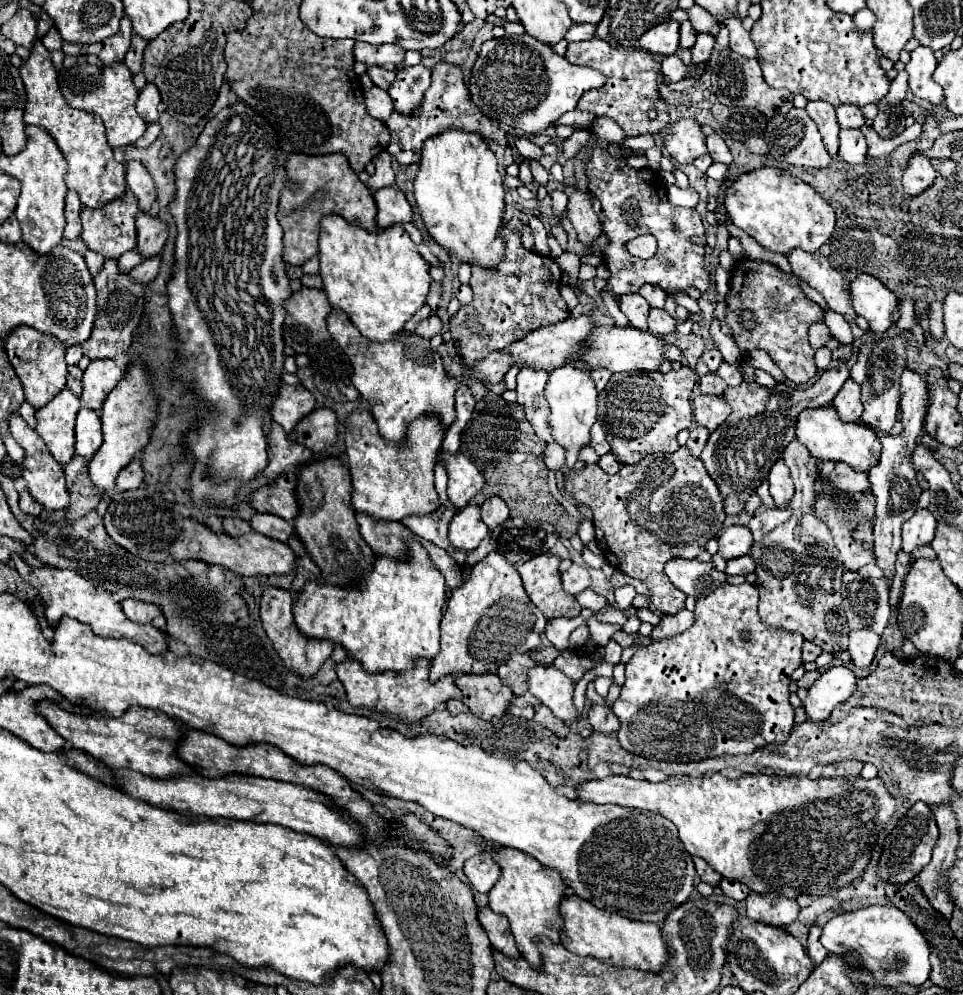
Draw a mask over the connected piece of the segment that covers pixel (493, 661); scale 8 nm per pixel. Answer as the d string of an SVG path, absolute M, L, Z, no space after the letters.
M490 552L474 566L470 578L450 594L440 624L442 650L430 668L432 684L444 676L492 674L512 652L538 650L546 624L548 620L524 592L518 570L498 552Z

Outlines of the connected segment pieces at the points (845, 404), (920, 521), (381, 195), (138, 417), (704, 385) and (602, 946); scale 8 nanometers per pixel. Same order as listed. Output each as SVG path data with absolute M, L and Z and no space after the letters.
M850 378L842 388L840 392L836 394L832 406L838 410L840 418L842 420L860 420L862 416L862 410L864 406L860 404L860 386L854 384L854 380Z
M920 508L902 526L902 550L910 554L914 548L932 542L934 532L936 532L936 518L928 514L926 508Z
M390 186L390 188L382 188L374 192L374 200L378 206L376 222L382 230L394 224L414 222L414 210L398 186Z
M136 362L128 368L128 374L124 376L124 380L118 382L118 386L108 394L102 406L104 444L98 448L98 452L92 456L88 464L90 480L102 494L108 494L108 496L114 494L118 472L148 444L154 418L156 418L156 400L146 382L142 362Z
M712 372L702 376L698 380L698 386L700 386L700 392L704 394L722 394L728 388L728 384L718 374L712 374Z
M576 894L564 896L564 900L560 902L560 916L564 920L564 926L560 930L560 942L564 944L564 948L568 948L578 956L596 956L606 964L650 972L658 972L666 964L668 952L660 936L658 924L634 922L620 914L598 910L596 906L592 906L590 902L586 902Z

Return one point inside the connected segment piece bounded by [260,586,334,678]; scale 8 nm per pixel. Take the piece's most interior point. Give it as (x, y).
(302, 655)

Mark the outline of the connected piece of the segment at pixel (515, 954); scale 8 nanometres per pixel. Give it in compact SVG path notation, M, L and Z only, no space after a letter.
M486 906L486 908L478 910L478 918L480 918L480 924L486 930L494 950L506 954L508 958L520 958L520 952L516 948L516 942L514 942L514 936L510 932L510 924L508 924L506 916L492 912Z

